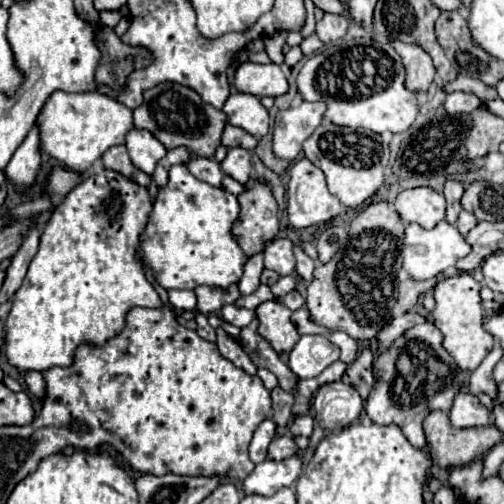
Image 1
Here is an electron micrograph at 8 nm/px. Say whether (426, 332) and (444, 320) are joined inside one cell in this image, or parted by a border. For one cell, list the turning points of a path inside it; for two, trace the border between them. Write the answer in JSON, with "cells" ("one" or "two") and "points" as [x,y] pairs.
{"cells":"two","points":[[430,319],[443,334],[443,347],[449,352],[449,355],[453,356],[455,363],[466,374]]}

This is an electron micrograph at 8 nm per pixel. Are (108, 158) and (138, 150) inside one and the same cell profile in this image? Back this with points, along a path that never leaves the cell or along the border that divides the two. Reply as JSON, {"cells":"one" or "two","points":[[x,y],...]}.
{"cells":"two","points":[[125,144],[127,151],[129,152],[129,157],[133,162],[133,165],[135,165],[137,169],[144,171],[147,175],[152,176]]}

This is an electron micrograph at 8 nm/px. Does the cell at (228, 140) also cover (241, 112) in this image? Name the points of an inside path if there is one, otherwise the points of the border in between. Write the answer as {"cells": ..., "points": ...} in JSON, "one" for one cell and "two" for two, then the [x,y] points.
{"cells":"two","points":[[227,123],[240,127],[259,140]]}

